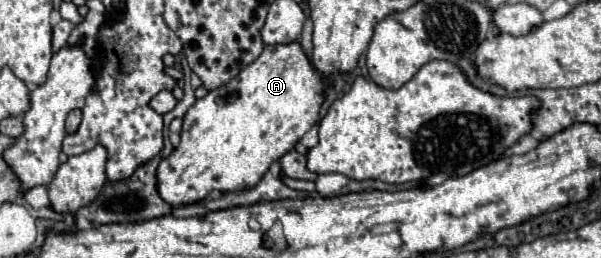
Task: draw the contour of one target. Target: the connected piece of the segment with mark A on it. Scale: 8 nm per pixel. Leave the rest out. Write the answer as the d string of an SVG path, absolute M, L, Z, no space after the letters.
M300 43L268 45L268 47L264 47L264 51L260 53L260 57L258 57L254 63L250 63L244 71L240 71L238 77L234 77L228 85L210 91L204 99L198 99L198 101L186 111L186 115L184 115L184 119L182 119L180 145L178 145L168 157L164 157L164 159L160 161L158 171L156 171L156 187L158 187L158 191L160 191L160 197L162 197L170 207L178 209L178 207L186 207L186 205L194 205L194 203L198 203L198 201L204 201L212 191L228 193L228 191L244 191L244 189L254 187L254 185L262 179L262 175L270 169L270 165L276 163L276 161L280 159L280 155L286 155L286 153L302 139L302 135L318 121L318 111L320 111L322 101L324 101L324 89L326 89L324 81L326 81L326 79L312 67L312 63L308 61L308 57L304 55Z

